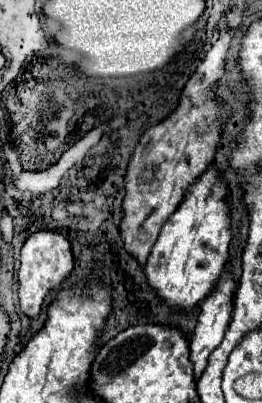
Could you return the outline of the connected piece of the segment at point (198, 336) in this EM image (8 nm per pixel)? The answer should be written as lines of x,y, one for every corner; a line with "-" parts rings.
225,273
217,283
215,291
201,303
201,313
197,317
197,327
189,341
189,359
193,363
195,381
199,381
201,373
209,363
209,355
221,343
223,333
231,321
231,297
235,283
231,275

